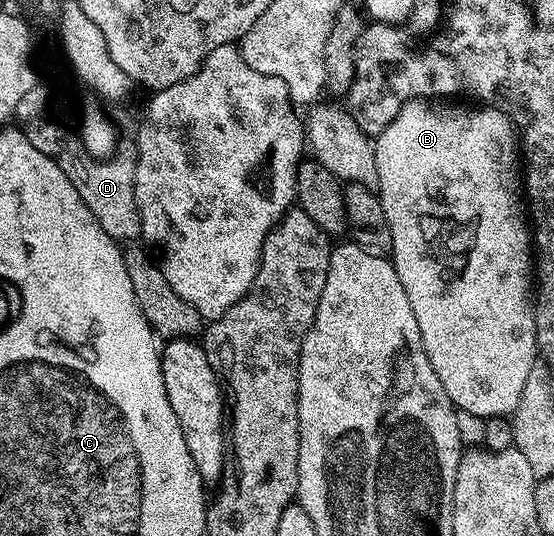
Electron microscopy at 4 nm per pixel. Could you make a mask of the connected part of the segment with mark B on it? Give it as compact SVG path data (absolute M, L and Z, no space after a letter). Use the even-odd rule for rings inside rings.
M428 100L407 102L402 112L398 112L394 121L375 139L380 186L378 193L382 212L386 212L386 220L390 224L392 237L390 257L393 268L398 272L398 280L402 280L402 288L406 288L406 297L410 300L414 320L418 320L418 332L426 356L434 372L438 372L438 380L442 380L442 388L446 388L446 396L450 396L452 405L457 411L473 413L474 416L485 420L496 417L508 418L515 415L518 404L522 400L522 392L526 388L526 380L533 366L538 362L533 318L534 245L530 237L529 223L526 221L526 210L522 205L522 170L518 165L518 135L507 114L502 114L499 110L491 108L467 110L464 106L448 105L452 104L433 104Z

